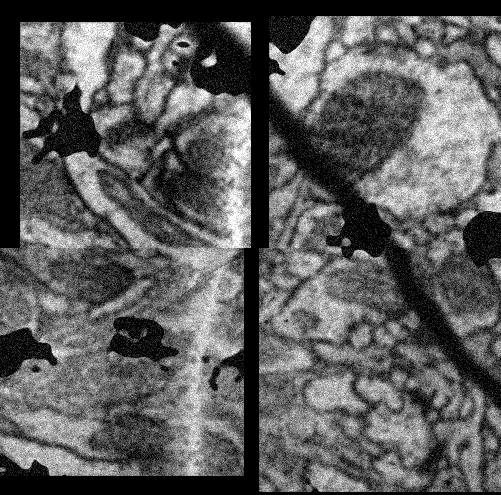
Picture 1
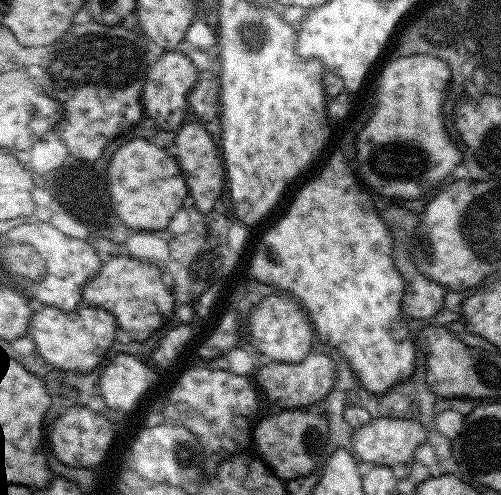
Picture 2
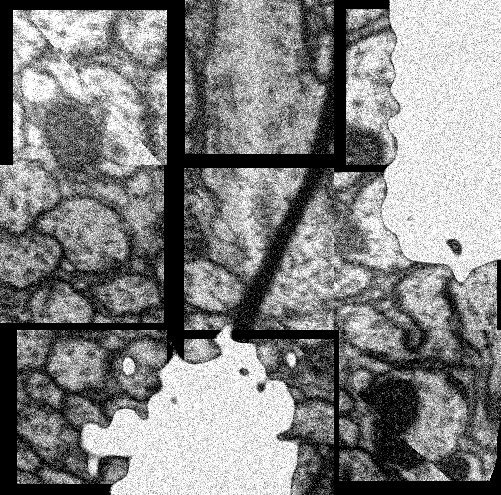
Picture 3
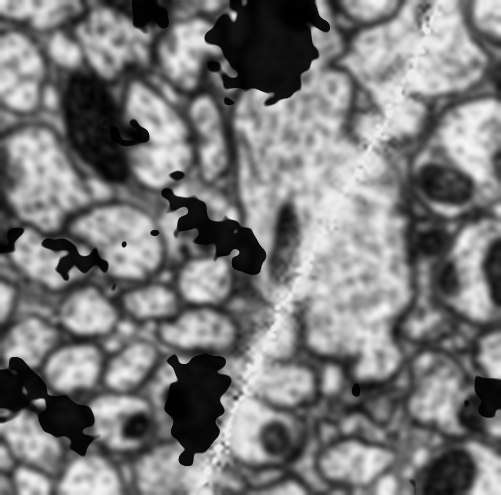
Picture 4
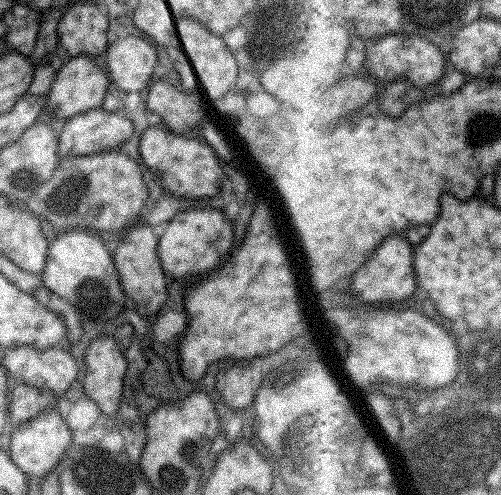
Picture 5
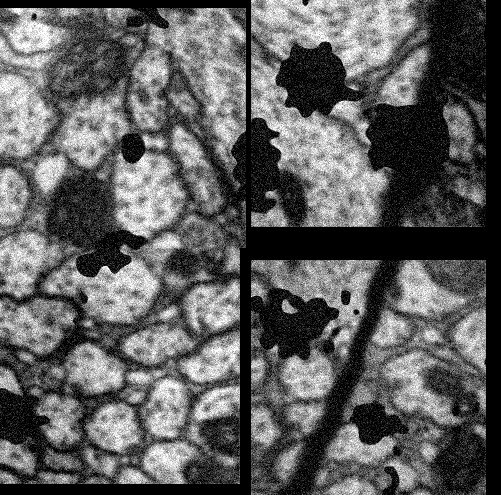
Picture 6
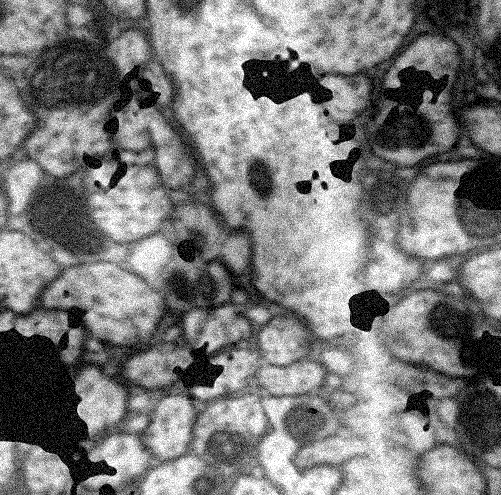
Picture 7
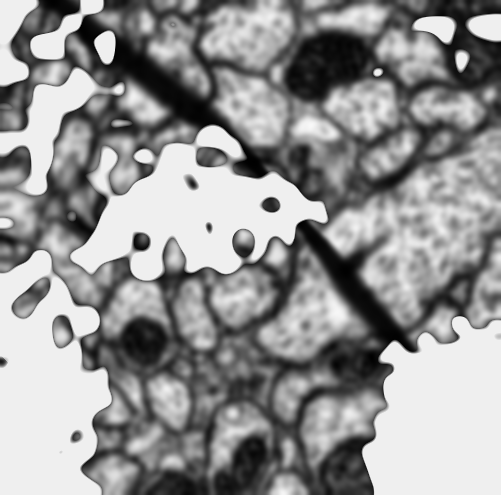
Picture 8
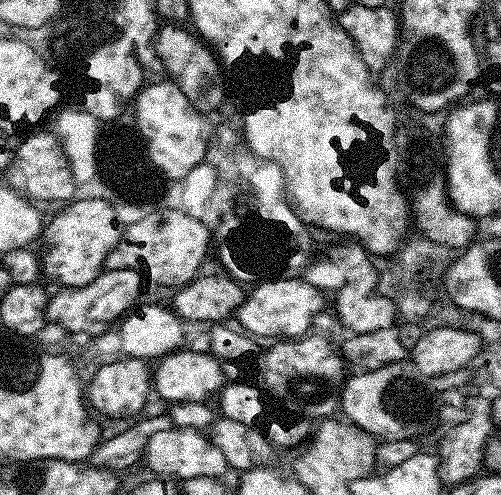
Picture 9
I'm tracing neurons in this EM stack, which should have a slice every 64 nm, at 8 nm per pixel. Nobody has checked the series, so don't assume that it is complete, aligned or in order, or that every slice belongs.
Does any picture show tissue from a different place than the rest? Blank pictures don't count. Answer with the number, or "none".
1

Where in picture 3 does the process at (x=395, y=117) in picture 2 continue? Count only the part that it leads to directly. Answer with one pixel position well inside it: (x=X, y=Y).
(x=359, y=134)

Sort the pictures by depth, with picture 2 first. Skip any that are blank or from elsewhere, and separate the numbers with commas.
2, 3, 4, 5, 6, 7, 8, 9

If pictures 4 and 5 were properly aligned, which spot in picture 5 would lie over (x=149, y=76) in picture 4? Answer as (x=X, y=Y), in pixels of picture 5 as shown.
(x=359, y=37)

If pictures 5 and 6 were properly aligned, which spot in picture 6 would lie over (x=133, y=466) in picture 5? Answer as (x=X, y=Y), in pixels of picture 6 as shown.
(x=449, y=433)

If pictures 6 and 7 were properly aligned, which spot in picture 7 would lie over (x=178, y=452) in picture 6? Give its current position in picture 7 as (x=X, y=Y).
(x=181, y=469)

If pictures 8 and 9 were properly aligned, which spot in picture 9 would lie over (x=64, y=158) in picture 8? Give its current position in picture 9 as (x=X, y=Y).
(x=237, y=443)

